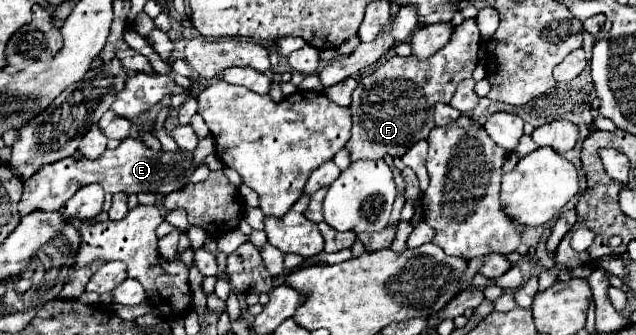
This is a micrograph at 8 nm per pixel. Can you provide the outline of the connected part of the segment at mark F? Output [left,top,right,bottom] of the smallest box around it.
[346,18,480,160]

